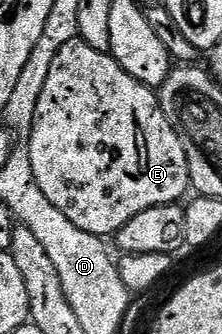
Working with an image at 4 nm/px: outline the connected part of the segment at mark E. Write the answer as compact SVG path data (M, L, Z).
M82 41L65 45L65 49L61 49L61 53L57 53L57 58L53 60L53 65L49 69L49 78L45 81L45 90L41 93L41 101L37 101L37 113L26 149L33 161L33 175L37 177L37 183L41 185L45 197L49 197L49 201L53 201L53 205L61 209L61 213L65 213L65 217L69 217L69 221L73 221L77 229L100 237L118 236L125 221L133 221L133 217L137 217L137 213L145 213L145 209L153 209L157 205L166 203L179 203L182 195L191 187L186 142L177 130L176 124L169 118L168 112L161 106L158 94L141 81L129 77L129 73L121 69L119 62L110 53L93 49Z

